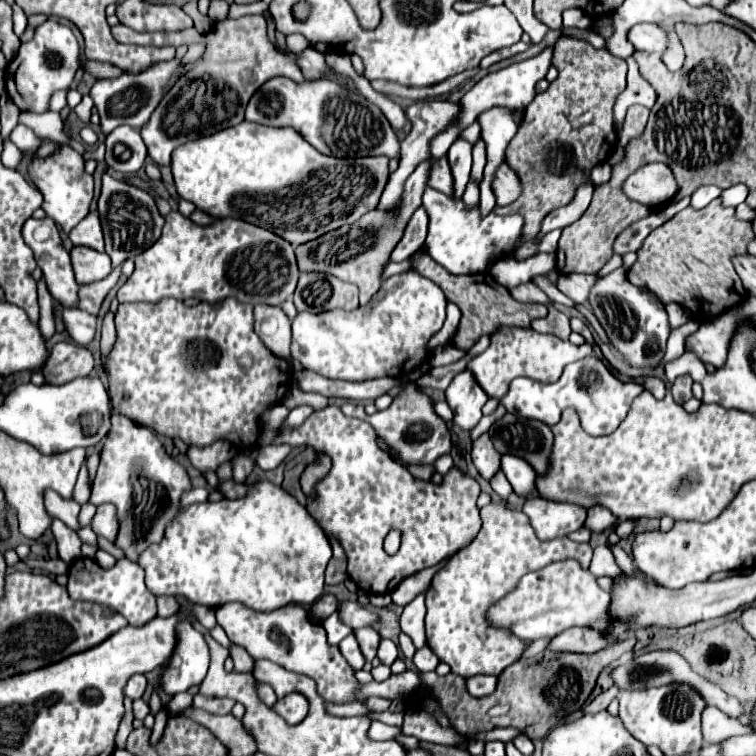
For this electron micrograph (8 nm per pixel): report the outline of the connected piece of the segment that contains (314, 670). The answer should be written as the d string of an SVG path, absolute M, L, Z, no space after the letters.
M226 603L216 609L216 621L226 631L228 639L240 647L244 647L252 659L268 659L288 671L308 675L316 681L316 691L330 703L366 703L368 697L386 697L398 699L412 693L420 679L414 671L404 671L400 675L390 675L386 681L378 683L358 683L354 677L354 669L346 663L340 649L326 641L326 631L320 621L314 621L310 613L300 605L282 607L270 613L250 611L242 607L242 603Z

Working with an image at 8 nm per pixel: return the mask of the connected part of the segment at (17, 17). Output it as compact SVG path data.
M12 5L12 23L14 23L14 33L20 37L26 29L26 15L22 9L18 9L18 5Z

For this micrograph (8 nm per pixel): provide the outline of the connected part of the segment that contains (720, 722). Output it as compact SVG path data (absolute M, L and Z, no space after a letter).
M706 707L702 711L702 737L706 743L720 743L732 735L742 735L750 731L738 719L730 719L730 715L722 713L716 707Z

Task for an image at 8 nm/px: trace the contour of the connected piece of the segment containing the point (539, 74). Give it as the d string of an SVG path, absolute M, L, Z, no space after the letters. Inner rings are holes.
M546 47L542 53L538 53L538 55L532 57L532 59L526 59L526 61L520 61L520 63L512 63L512 65L508 65L508 67L496 71L496 73L488 73L486 77L482 77L482 79L462 97L462 101L460 101L462 111L460 111L460 115L458 115L458 121L456 121L450 129L446 129L444 133L440 133L438 137L432 139L432 147L430 147L432 151L430 151L430 155L432 155L432 157L444 157L444 155L448 153L450 145L454 143L454 139L458 139L458 133L460 133L464 127L468 127L470 123L474 123L476 117L478 117L478 113L482 113L482 111L494 107L494 105L502 105L502 107L510 107L510 109L522 111L522 109L534 99L534 95L536 95L536 83L538 83L542 77L546 77L546 73L548 73L548 69L550 69L550 65L552 65L552 51L554 51L554 47Z

